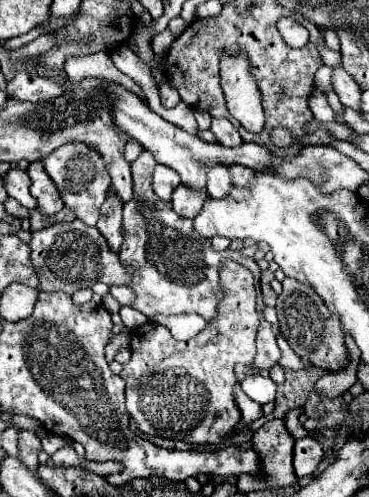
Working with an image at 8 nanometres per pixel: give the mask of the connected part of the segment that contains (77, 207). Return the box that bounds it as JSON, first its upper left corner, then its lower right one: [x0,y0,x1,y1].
[41,143,111,225]

